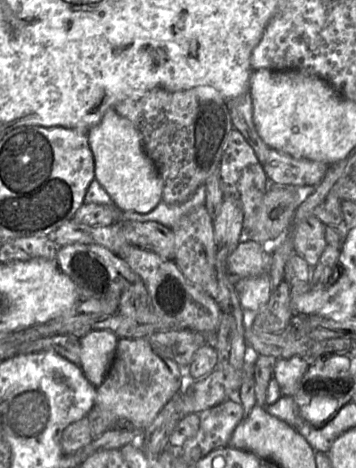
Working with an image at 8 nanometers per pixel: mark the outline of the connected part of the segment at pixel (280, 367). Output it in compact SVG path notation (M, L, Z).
M298 356L275 359L272 378L278 382L282 396L295 394L308 368L307 362Z

